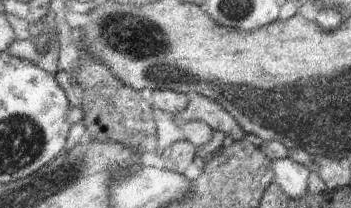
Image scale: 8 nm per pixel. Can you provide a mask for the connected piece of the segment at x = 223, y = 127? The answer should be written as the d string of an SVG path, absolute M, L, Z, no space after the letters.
M192 94L189 96L189 104L185 110L176 112L174 118L181 119L183 124L187 121L204 121L209 124L213 130L219 130L221 132L227 132L231 134L233 138L237 138L237 141L242 141L247 133L243 128L239 126L235 118L231 116L224 108L222 104L212 101L201 94Z

